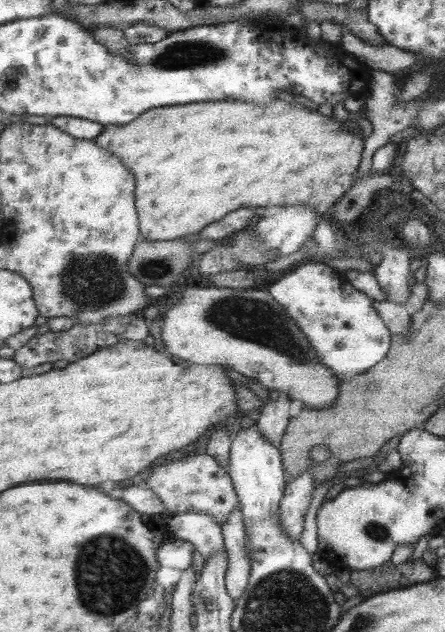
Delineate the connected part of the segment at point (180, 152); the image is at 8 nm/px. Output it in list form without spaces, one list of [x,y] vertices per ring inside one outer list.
[[[230,99],[154,108],[132,123],[105,126],[95,141],[122,159],[134,177],[138,177],[137,209],[143,240],[173,241],[200,234],[206,226],[246,207],[276,210],[304,203],[320,216],[330,212],[352,187],[353,173],[360,167],[365,151],[366,137],[360,135],[356,116],[350,123],[354,125],[354,135],[348,135],[336,119],[302,105],[288,105],[286,101],[274,99],[260,107]]]

